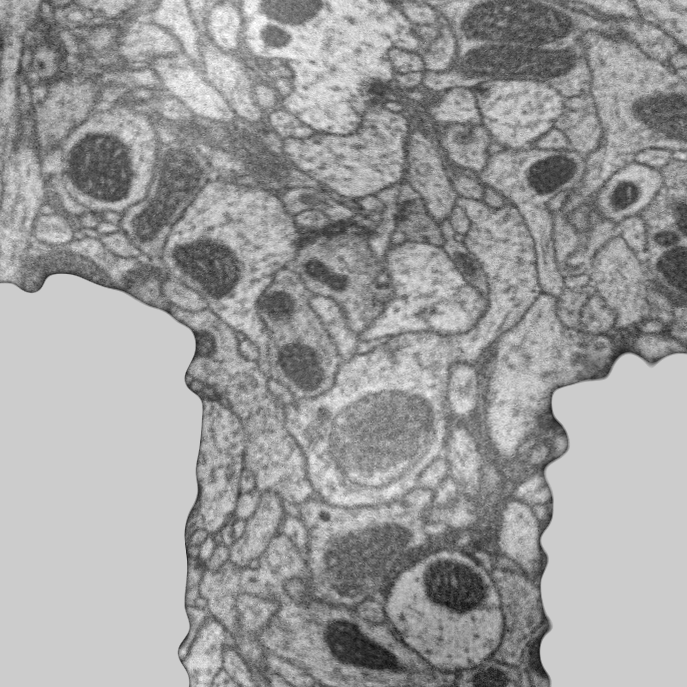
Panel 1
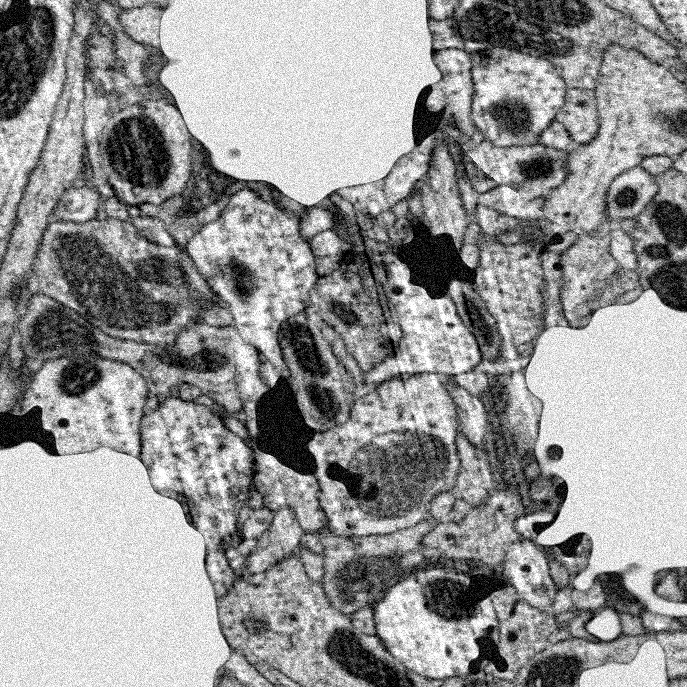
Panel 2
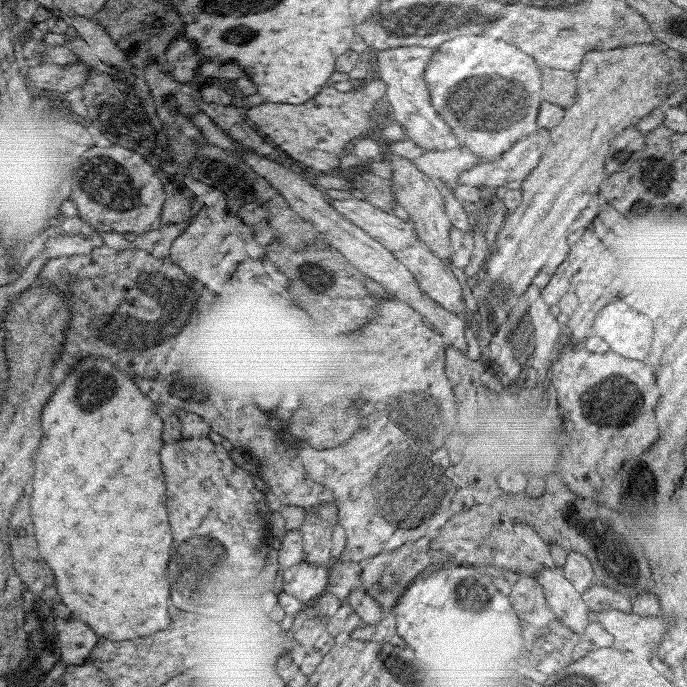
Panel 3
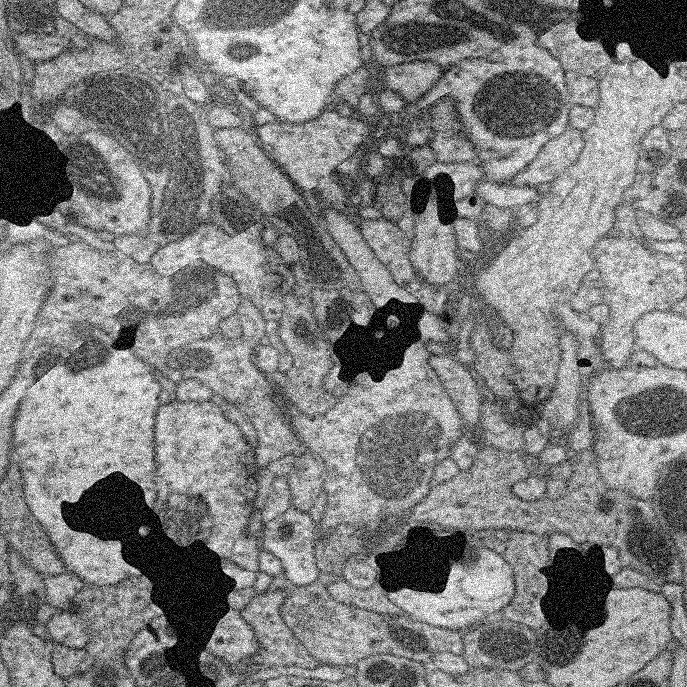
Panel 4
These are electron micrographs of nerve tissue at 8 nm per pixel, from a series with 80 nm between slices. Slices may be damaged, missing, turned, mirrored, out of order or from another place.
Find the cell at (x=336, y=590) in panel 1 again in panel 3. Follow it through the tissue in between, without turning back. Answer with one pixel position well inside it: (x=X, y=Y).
(x=390, y=577)

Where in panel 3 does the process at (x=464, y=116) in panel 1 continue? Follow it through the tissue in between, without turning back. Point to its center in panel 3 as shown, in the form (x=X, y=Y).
(x=401, y=69)

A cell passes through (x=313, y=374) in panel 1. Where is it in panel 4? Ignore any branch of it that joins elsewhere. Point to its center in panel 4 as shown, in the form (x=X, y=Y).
(x=300, y=333)

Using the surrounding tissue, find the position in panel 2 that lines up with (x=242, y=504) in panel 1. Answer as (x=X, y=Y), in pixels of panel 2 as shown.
(x=249, y=526)

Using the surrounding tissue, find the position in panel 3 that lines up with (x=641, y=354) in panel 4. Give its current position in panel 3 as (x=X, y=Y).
(x=599, y=343)

